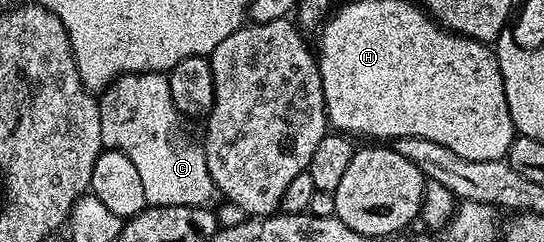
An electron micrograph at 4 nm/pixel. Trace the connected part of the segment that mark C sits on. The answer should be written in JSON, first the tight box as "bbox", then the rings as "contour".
{"bbox":[98,73,217,206],"contour":[[[166,73],[121,74],[98,99],[101,112],[101,140],[107,150],[119,150],[137,168],[142,181],[147,206],[207,206],[217,191],[213,176],[209,176],[209,164],[198,141],[194,142],[183,131],[181,115],[176,110]]]}

